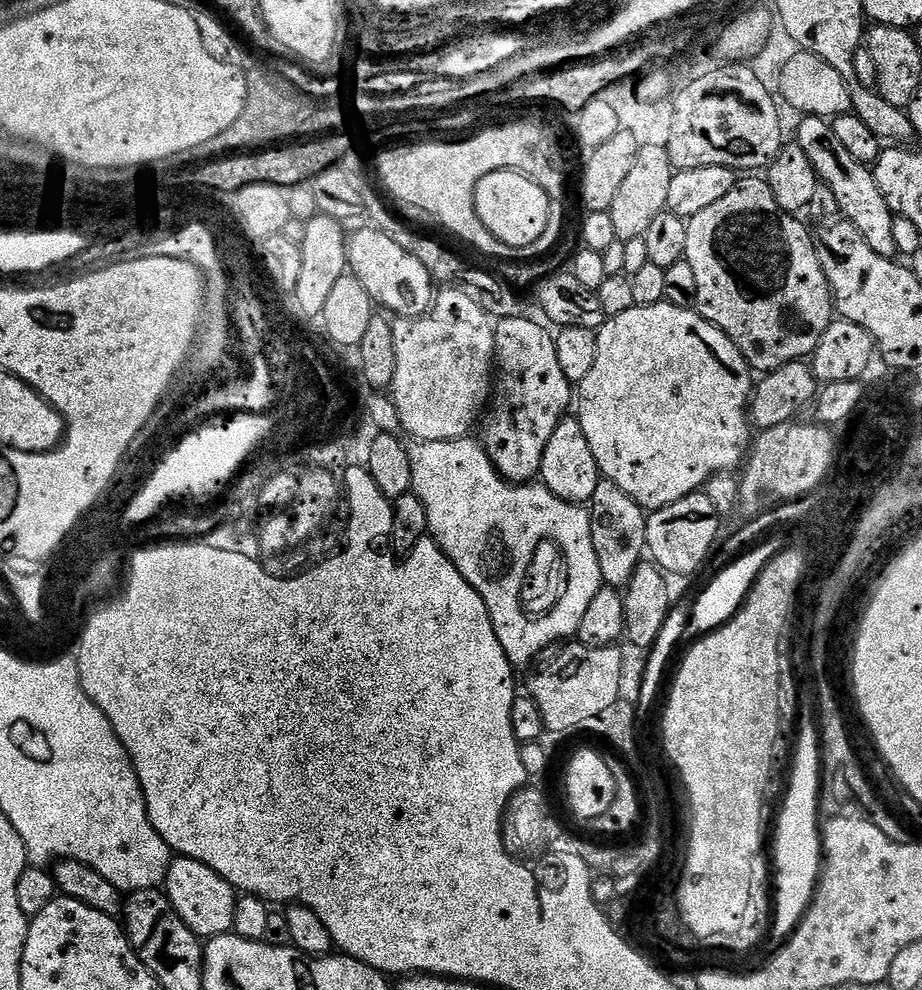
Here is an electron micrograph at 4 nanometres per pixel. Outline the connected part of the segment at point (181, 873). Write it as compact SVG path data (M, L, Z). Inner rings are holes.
M176 856L168 868L162 891L174 906L178 918L182 918L182 922L186 922L186 926L196 936L211 938L232 932L238 893L217 872L210 870L210 866L194 858Z

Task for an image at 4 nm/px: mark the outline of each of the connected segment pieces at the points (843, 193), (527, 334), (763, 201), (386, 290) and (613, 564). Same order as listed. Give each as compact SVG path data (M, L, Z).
M804 116L796 128L794 143L800 147L802 154L810 158L810 166L814 166L819 183L825 184L834 193L840 207L840 216L866 238L866 246L874 250L874 254L889 258L897 255L894 246L894 222L896 216L890 210L886 198L882 198L882 190L878 190L875 171L869 165L858 162L838 142L838 134L834 134L831 123L822 116Z
M522 315L495 321L494 364L498 371L494 376L490 407L483 413L478 435L497 472L513 484L537 479L546 442L550 442L550 434L554 434L560 421L565 419L567 412L564 411L574 400L574 385L562 374L562 366L558 366L553 333L548 333L543 323L535 324L528 319L527 315Z
M741 179L734 186L734 190L730 190L730 194L726 194L726 198L714 202L714 206L708 207L707 210L702 210L702 214L694 214L691 220L687 221L684 230L684 259L690 262L690 266L694 270L694 283L698 285L695 311L699 312L702 318L706 318L714 326L722 329L732 339L738 351L744 355L749 368L760 374L767 374L795 360L811 357L822 338L822 334L826 334L826 330L832 325L834 319L832 291L828 285L826 274L822 270L820 255L816 252L817 241L804 229L805 221L801 220L791 212L783 212L778 206L778 202L774 202L774 194L770 190L767 179Z
M375 226L360 228L348 236L348 268L351 275L366 286L366 294L370 294L373 305L380 304L385 313L396 318L415 318L428 311L434 299L434 281L432 275L398 242L386 238Z
M600 479L590 505L590 534L594 538L594 554L598 554L602 581L607 587L623 589L645 559L647 521L645 509L634 502L634 498L626 494L626 490L618 490L614 482Z

